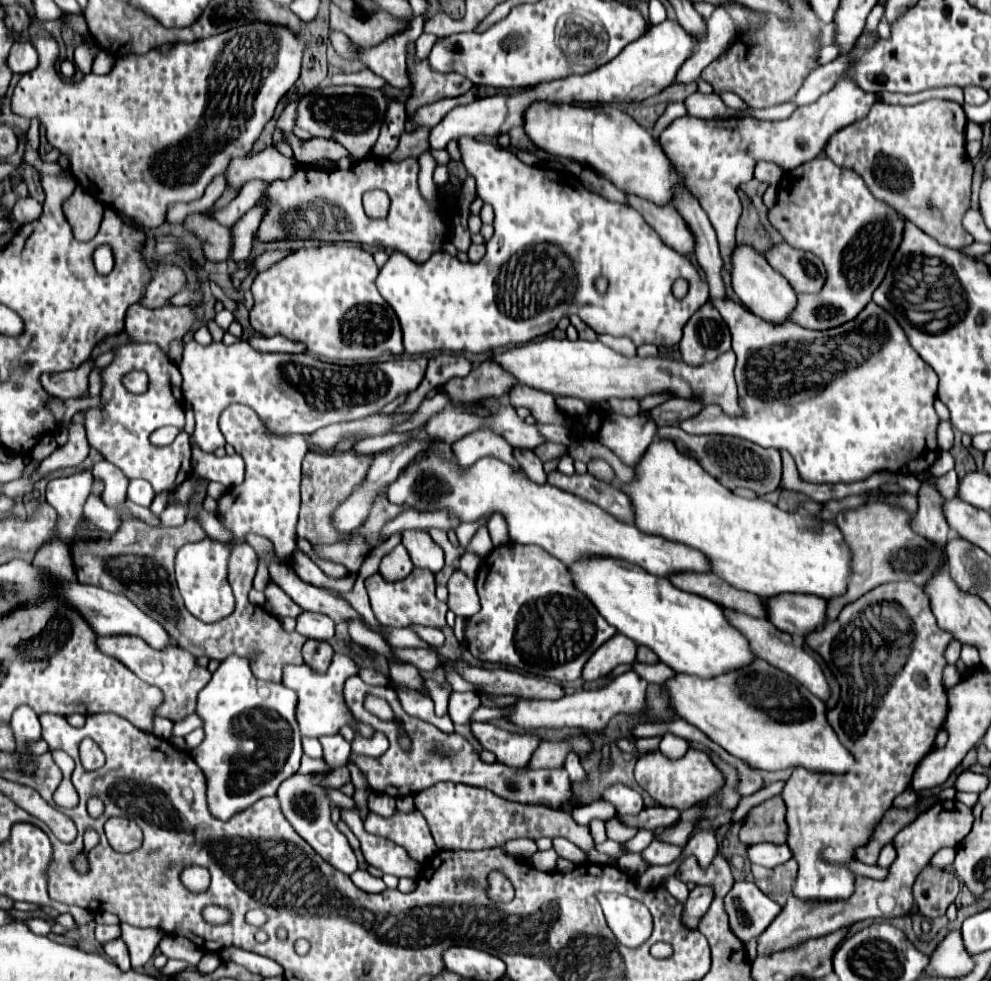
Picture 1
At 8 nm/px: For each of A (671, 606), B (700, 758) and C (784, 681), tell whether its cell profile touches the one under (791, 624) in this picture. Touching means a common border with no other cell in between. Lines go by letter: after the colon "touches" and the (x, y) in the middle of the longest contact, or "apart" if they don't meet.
A: apart
B: apart
C: apart

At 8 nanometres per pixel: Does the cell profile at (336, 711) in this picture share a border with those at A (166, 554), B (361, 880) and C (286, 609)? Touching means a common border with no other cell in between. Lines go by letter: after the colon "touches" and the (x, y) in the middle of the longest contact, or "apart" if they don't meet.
A: touches (288, 665)
B: apart
C: apart

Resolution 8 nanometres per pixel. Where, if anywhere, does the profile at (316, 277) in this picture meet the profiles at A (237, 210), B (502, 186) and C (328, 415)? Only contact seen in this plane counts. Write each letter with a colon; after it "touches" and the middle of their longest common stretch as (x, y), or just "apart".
A: apart
B: touches (393, 311)
C: touches (394, 357)

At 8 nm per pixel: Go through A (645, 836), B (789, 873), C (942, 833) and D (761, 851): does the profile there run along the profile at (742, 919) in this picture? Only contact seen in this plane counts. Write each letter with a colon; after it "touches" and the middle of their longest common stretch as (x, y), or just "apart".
A: apart
B: touches (768, 895)
C: touches (770, 923)
D: apart

